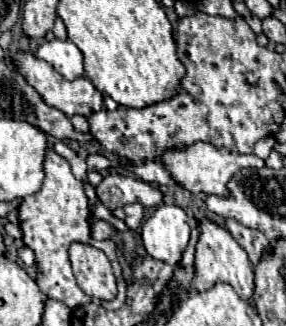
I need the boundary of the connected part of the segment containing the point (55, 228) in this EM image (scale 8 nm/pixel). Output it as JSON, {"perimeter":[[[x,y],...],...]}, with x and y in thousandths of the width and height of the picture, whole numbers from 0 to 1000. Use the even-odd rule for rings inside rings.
{"perimeter":[[[164,466],[150,528],[157,528],[157,552],[150,552],[143,583],[94,601],[80,613],[80,626],[66,632],[66,687],[73,687],[73,712],[80,712],[80,742],[87,742],[87,755],[101,755],[122,773],[122,804],[129,804],[129,828],[136,828],[136,840],[129,840],[136,883],[171,914],[213,920],[241,945],[262,945],[262,939],[318,920],[269,877],[255,828],[248,828],[248,804],[241,804],[241,773],[234,773],[255,742],[283,742],[283,748],[311,748],[325,761],[346,761],[381,791],[381,804],[395,816],[395,840],[409,853],[416,896],[409,896],[402,920],[367,933],[367,939],[381,939],[381,951],[423,945],[437,926],[437,877],[444,871],[430,859],[423,816],[416,816],[409,785],[402,785],[402,748],[388,736],[332,742],[318,730],[318,681],[311,681],[318,656],[304,638],[304,601],[290,589],[290,558],[248,534],[241,497],[213,479],[199,479],[192,466]]]}

